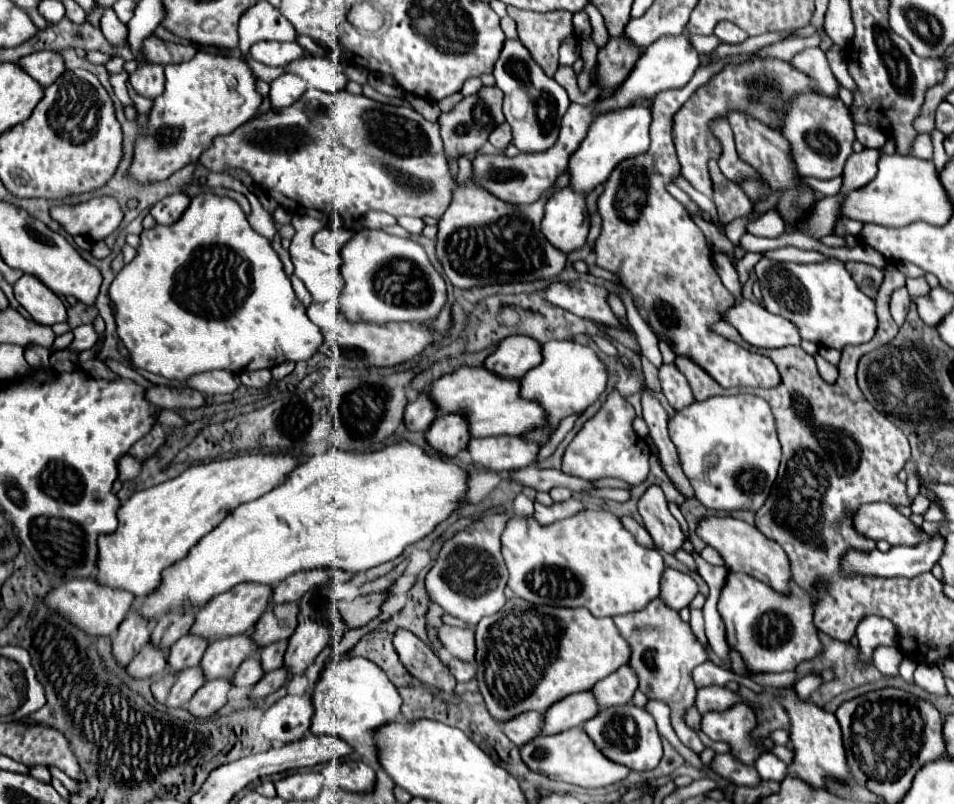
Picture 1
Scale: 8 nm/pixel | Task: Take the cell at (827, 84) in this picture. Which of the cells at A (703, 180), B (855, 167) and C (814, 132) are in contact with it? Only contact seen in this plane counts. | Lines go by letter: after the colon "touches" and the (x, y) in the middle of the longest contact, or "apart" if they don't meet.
A: touches (802, 72)
B: apart
C: touches (825, 92)

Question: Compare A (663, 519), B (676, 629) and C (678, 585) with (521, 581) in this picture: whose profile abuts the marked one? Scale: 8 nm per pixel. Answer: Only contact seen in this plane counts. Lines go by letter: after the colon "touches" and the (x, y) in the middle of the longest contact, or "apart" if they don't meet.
A: touches (659, 550)
B: touches (637, 610)
C: touches (659, 581)

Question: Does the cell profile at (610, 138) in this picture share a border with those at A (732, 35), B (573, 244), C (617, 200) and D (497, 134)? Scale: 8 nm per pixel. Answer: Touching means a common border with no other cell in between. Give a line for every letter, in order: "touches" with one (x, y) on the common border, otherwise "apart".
A: apart
B: touches (574, 192)
C: touches (639, 152)
D: apart

